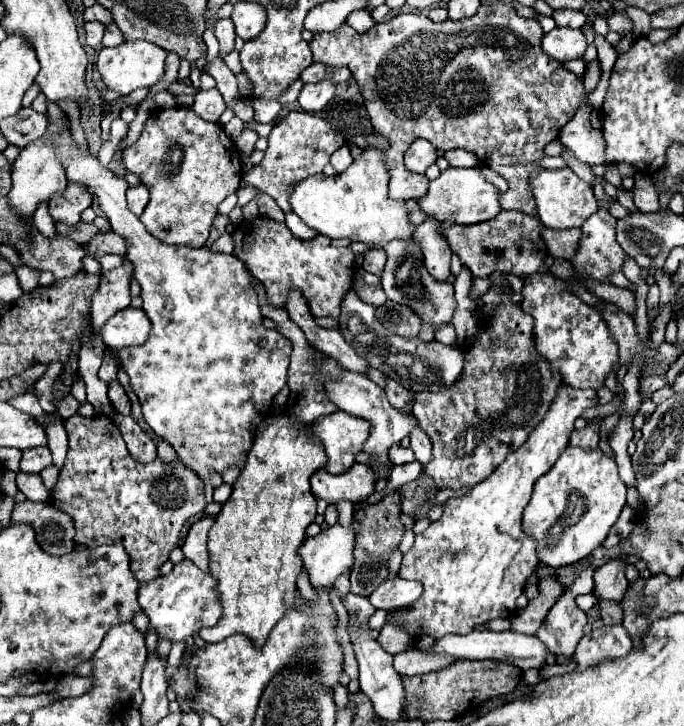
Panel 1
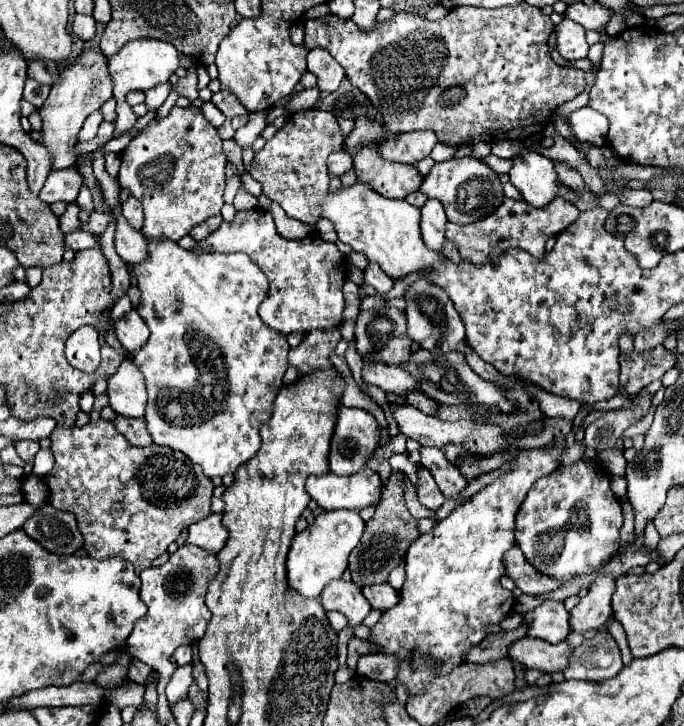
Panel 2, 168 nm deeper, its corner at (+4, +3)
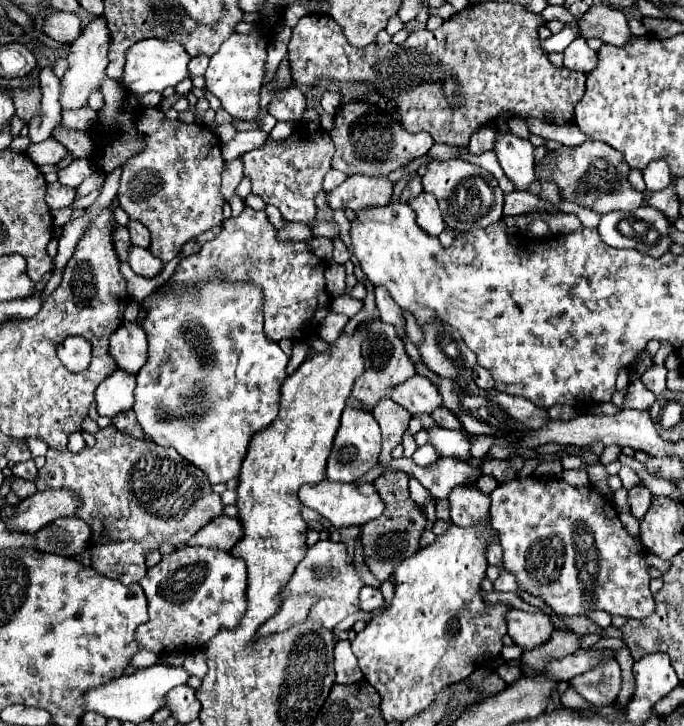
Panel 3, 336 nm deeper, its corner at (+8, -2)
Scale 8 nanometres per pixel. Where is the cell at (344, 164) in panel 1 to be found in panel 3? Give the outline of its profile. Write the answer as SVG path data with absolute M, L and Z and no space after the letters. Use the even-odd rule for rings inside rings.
M329 170L329 172L325 174L323 190L325 190L325 192L331 192L331 190L337 188L341 182L345 182L345 178L347 178L347 174L343 174L343 172L339 172L339 170Z

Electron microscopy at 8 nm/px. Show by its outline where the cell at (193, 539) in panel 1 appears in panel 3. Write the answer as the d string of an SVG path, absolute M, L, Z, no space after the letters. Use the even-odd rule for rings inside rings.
M217 516L215 520L211 520L211 524L201 528L189 542L186 542L186 545L215 546L215 548L231 550L241 538L243 538L243 526L237 518Z

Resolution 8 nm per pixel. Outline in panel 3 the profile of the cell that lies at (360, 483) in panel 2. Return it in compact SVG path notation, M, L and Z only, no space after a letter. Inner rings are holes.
M321 480L319 484L305 484L299 490L299 500L303 506L319 512L321 516L325 516L335 528L343 528L343 526L363 526L369 520L375 520L383 514L385 504L381 500L381 496L377 494L377 490L373 488L373 484L335 484L331 480Z

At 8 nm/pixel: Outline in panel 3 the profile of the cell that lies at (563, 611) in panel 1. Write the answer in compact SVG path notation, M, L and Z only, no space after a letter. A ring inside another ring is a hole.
M515 608L507 612L507 626L509 636L523 650L531 650L539 644L545 644L553 632L553 624L545 614L529 614Z

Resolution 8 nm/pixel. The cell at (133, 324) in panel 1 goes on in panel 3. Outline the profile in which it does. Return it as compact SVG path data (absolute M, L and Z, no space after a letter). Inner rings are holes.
M123 322L109 338L109 354L117 370L137 374L147 360L147 338L137 322Z

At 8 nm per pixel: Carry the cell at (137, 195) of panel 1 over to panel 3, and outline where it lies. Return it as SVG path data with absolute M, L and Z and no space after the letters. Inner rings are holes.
M131 220L129 222L129 232L131 232L131 242L133 242L133 246L139 246L139 248L149 248L149 230L141 224L141 222L135 222L135 220Z

